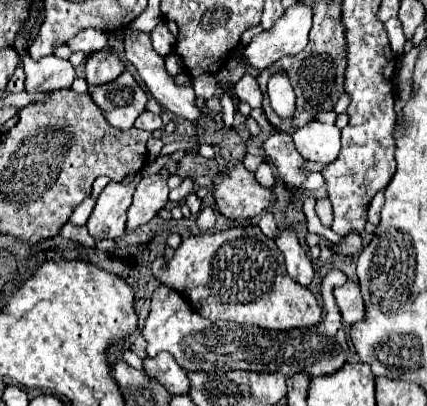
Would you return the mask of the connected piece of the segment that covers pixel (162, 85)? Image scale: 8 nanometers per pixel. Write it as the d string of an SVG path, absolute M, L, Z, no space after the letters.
M125 31L125 39L123 39L123 45L125 45L125 59L127 63L131 63L139 77L143 79L143 83L147 85L149 93L165 107L169 109L171 113L179 115L179 117L185 117L189 121L201 121L201 111L195 107L195 93L193 93L193 87L189 85L177 85L175 79L167 73L165 69L165 63L163 63L163 57L157 55L151 47L151 37L149 33L143 33L143 31Z

